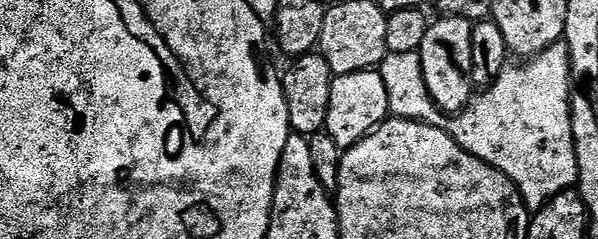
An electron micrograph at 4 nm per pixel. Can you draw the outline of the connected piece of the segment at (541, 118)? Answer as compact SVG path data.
M559 43L548 47L542 53L537 53L536 56L529 58L523 65L526 66L521 69L520 66L511 64L485 91L475 92L474 96L466 104L466 108L461 113L449 118L448 128L452 139L456 139L456 143L460 143L460 147L464 147L464 151L468 151L472 155L479 157L482 161L488 162L493 169L500 170L518 189L518 193L522 196L522 201L526 205L526 208L531 211L537 211L543 209L556 195L573 190L578 183L578 156L576 155L576 147L574 146L572 115L570 114L570 94L572 92L570 51L565 44Z

